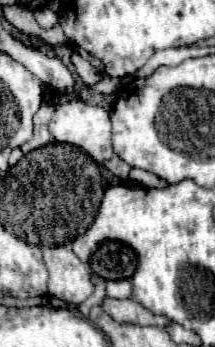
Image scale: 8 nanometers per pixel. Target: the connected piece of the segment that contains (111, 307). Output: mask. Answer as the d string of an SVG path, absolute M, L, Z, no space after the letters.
M104 298L102 308L106 314L110 314L118 322L132 322L140 326L168 326L172 320L168 316L156 316L136 300L116 300L116 298Z

